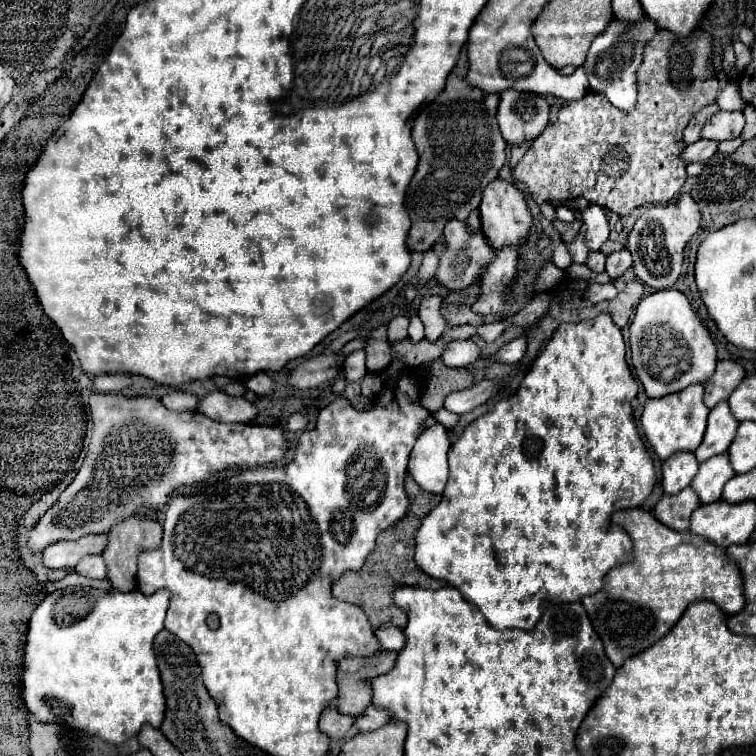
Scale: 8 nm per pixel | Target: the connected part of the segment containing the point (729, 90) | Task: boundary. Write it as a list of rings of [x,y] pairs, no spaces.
[[[730,82],[730,84],[720,92],[716,104],[720,106],[720,110],[728,110],[728,112],[744,110],[744,106],[746,106],[746,102],[740,98],[738,84],[736,84],[736,82]]]

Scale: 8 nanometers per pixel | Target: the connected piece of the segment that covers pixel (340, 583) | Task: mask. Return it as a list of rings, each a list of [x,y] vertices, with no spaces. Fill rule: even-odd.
[[[406,476],[406,496],[410,500],[406,516],[400,518],[394,526],[386,528],[378,536],[376,548],[368,554],[364,566],[356,572],[352,572],[352,570],[344,572],[332,584],[334,598],[360,606],[364,610],[364,614],[368,616],[372,628],[380,628],[386,622],[392,622],[394,626],[400,626],[400,628],[406,626],[404,612],[400,608],[396,608],[392,602],[392,590],[396,586],[408,584],[408,586],[420,586],[420,588],[440,588],[440,580],[424,574],[414,562],[414,534],[416,534],[422,518],[432,510],[432,506],[436,506],[436,502],[440,502],[440,496],[422,490],[410,476]]]

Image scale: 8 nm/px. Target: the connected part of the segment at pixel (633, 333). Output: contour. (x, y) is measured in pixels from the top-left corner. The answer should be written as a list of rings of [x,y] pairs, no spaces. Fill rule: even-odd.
[[[666,288],[666,290],[654,292],[650,296],[644,296],[640,300],[634,322],[630,324],[630,352],[632,352],[630,354],[632,368],[638,376],[638,380],[642,382],[648,398],[662,398],[662,396],[680,392],[690,384],[706,382],[716,368],[716,346],[714,346],[708,330],[702,326],[700,318],[692,310],[688,298],[676,288]]]

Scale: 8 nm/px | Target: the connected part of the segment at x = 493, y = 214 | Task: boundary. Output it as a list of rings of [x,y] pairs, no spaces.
[[[496,178],[484,188],[480,202],[480,222],[482,222],[482,234],[488,238],[492,248],[500,250],[502,246],[510,246],[510,244],[522,246],[526,242],[528,230],[532,226],[532,216],[524,202],[522,192],[512,182]]]

